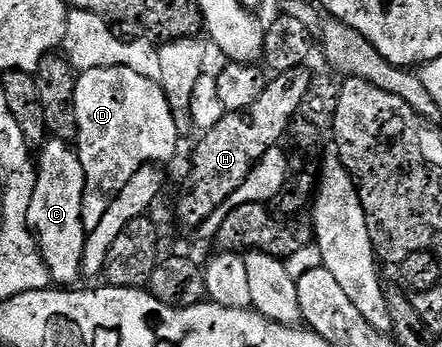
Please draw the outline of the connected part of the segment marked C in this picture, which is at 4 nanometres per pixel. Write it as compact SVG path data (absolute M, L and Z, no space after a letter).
M53 137L40 147L36 166L35 187L30 207L27 208L27 225L36 239L53 282L60 287L70 287L77 278L81 278L81 259L87 237L81 221L85 171L75 148L69 142Z

